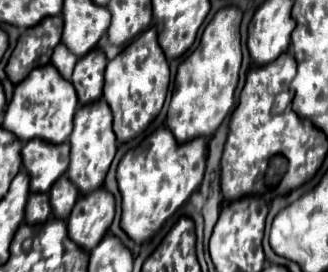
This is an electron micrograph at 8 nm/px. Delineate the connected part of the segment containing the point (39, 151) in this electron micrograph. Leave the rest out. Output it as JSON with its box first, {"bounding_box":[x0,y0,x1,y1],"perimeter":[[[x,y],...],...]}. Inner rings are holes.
{"bounding_box":[21,138,69,192],"perimeter":[[[33,138],[23,146],[21,156],[31,178],[31,192],[47,192],[69,166],[69,142],[51,144]]]}

